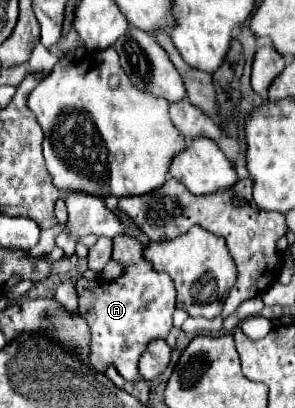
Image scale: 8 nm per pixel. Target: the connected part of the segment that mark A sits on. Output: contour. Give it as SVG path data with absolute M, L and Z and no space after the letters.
M117 235L113 241L113 259L123 265L123 275L119 279L95 283L85 279L77 281L79 311L83 313L83 319L91 331L89 363L101 371L113 363L123 379L139 381L141 377L137 373L137 361L143 353L143 347L147 347L151 339L165 339L173 327L177 291L173 279L167 273L153 271L151 263L143 255L143 245L137 239Z

